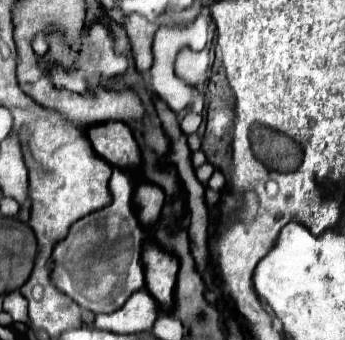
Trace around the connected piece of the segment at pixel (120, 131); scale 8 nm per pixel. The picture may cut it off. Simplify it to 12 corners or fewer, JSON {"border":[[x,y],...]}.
{"border":[[125,122],[89,126],[87,138],[109,164],[139,168],[139,144]]}

